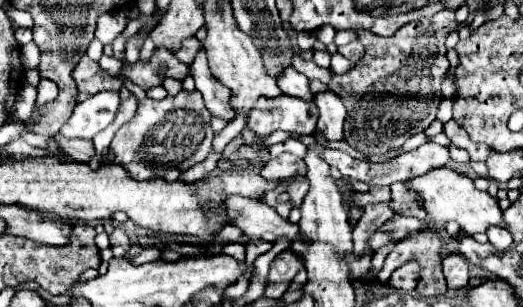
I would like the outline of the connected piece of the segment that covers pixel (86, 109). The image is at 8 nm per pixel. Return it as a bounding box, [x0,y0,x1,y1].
[59,91,119,139]

